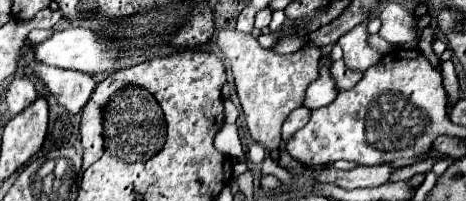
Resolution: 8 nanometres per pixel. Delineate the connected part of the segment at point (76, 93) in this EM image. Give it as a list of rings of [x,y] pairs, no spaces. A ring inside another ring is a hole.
[[[31,47],[23,50],[23,54],[19,56],[17,70],[35,74],[45,84],[45,88],[57,98],[57,102],[73,114],[81,112],[81,108],[85,106],[85,102],[89,100],[97,84],[91,74],[81,74],[77,70],[61,70],[61,68],[45,66],[43,62],[37,62]]]

